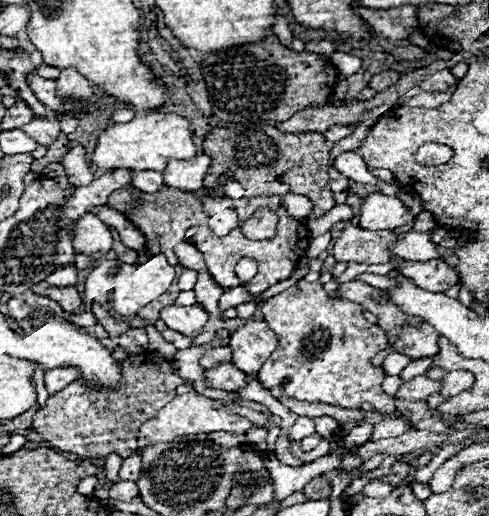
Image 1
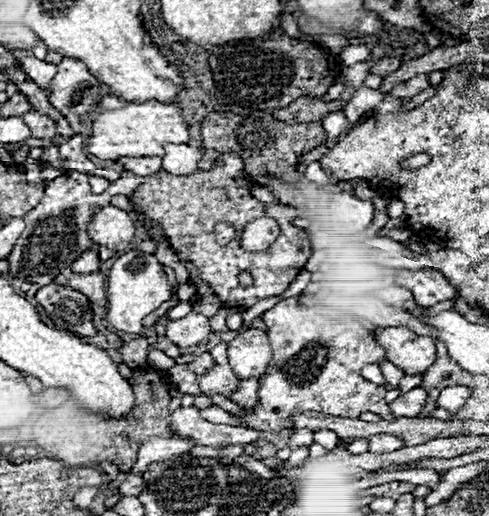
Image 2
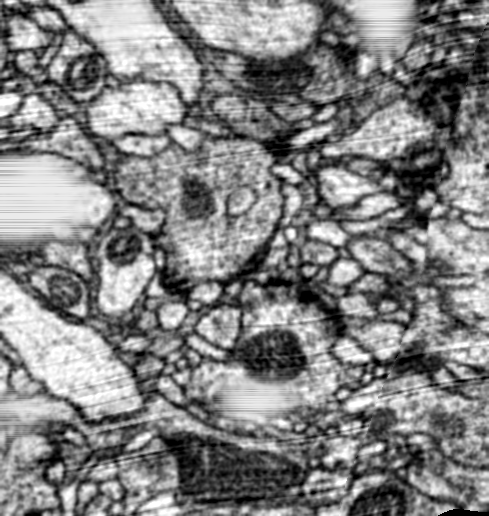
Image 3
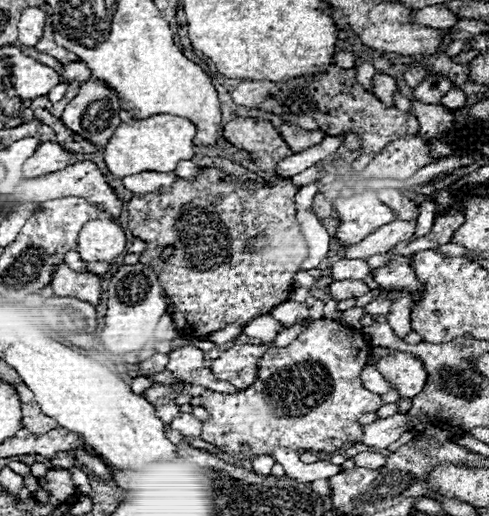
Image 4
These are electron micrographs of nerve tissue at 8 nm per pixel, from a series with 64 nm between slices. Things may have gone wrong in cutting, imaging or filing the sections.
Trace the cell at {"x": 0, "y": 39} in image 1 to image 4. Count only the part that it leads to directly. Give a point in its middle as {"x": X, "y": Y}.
{"x": 75, "y": 73}

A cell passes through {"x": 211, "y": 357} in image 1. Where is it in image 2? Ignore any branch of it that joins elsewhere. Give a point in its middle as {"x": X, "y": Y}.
{"x": 203, "y": 365}

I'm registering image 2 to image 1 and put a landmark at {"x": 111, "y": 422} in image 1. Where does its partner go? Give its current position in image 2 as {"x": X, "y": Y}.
{"x": 111, "y": 435}

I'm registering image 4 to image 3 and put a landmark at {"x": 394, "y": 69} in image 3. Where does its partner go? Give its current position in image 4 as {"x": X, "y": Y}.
{"x": 406, "y": 102}

